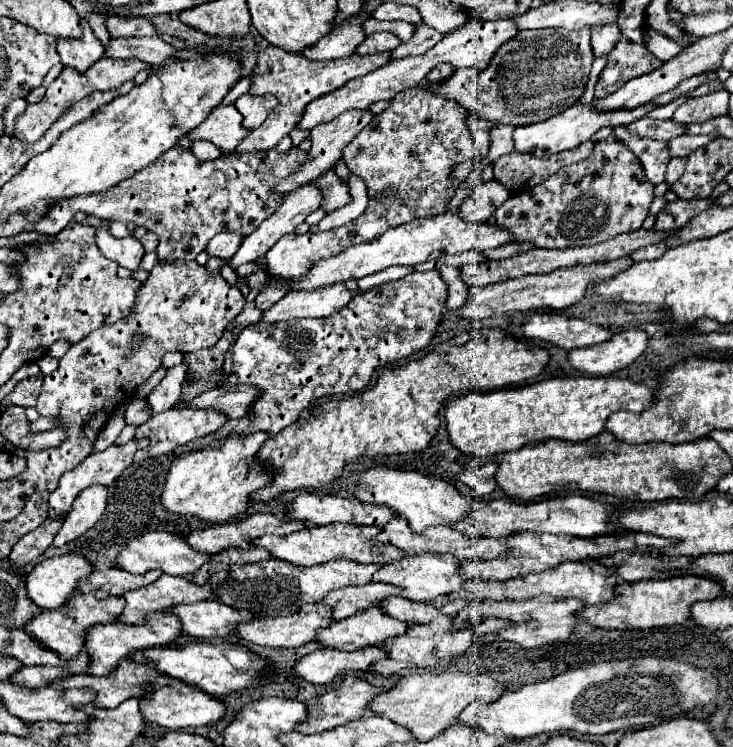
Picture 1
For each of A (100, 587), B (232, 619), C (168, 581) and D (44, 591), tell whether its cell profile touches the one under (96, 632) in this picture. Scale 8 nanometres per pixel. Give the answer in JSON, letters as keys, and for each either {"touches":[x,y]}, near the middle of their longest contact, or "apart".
{"A":"apart","B":{"touches":[178,621]},"C":{"touches":[144,620]},"D":"apart"}

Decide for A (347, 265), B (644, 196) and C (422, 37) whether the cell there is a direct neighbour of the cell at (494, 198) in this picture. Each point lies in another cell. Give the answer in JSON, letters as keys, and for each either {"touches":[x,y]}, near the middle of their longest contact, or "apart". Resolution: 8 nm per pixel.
{"A":{"touches":[470,220]},"B":{"touches":[501,205]},"C":"apart"}

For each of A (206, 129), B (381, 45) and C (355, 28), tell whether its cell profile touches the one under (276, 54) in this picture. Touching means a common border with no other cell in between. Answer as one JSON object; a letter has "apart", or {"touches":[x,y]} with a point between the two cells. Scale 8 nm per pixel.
{"A":{"touches":[242,140]},"B":{"touches":[372,53]},"C":{"touches":[326,59]}}

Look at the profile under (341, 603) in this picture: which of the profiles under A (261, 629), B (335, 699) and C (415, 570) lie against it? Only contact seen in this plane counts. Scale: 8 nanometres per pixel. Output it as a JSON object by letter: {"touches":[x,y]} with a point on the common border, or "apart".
{"A":{"touches":[328,609]},"B":"apart","C":{"touches":[389,584]}}

